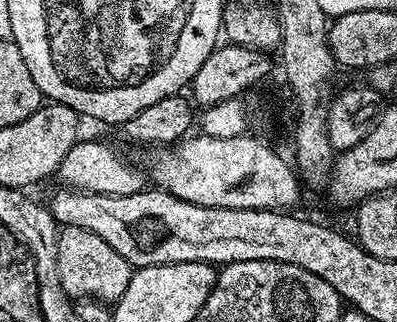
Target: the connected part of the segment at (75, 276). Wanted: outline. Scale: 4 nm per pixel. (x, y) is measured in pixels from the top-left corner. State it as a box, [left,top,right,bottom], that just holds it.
[57,227,133,305]

